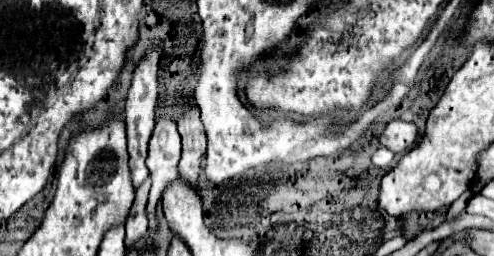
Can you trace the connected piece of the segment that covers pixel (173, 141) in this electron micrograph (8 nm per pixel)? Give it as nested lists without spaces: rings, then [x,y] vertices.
[[[159,118],[149,142],[149,156],[147,156],[147,168],[151,172],[151,192],[147,204],[149,230],[157,228],[157,216],[155,216],[157,202],[161,200],[167,186],[179,178],[177,170],[179,156],[181,156],[181,136],[177,132],[177,124],[171,118]]]

